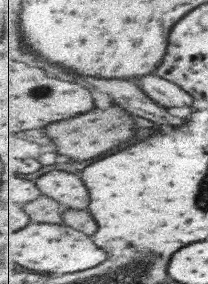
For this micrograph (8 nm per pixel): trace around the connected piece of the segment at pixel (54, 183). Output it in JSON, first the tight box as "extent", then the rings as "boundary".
{"extent":[36,170,90,210],"boundary":[[[52,170],[44,173],[36,180],[42,194],[54,198],[70,208],[84,210],[90,206],[90,194],[86,184],[82,182],[80,176],[64,172],[62,170]]]}

